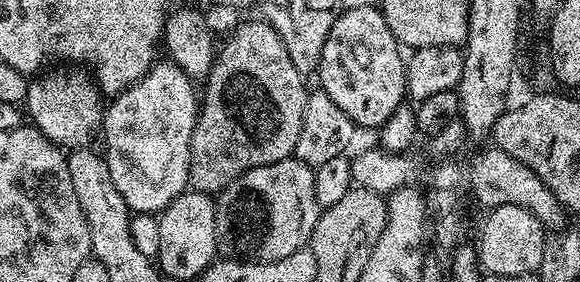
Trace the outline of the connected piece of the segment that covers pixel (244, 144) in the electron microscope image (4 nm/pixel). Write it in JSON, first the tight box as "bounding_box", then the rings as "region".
{"bounding_box":[189,17,308,193],"region":[[[255,17],[251,23],[242,23],[230,35],[230,40],[226,44],[221,44],[220,50],[217,52],[214,65],[210,69],[210,74],[204,80],[204,86],[200,91],[200,106],[198,108],[198,120],[194,126],[192,133],[192,141],[190,142],[190,181],[189,186],[195,191],[204,191],[207,193],[217,193],[226,188],[232,181],[236,181],[245,171],[251,171],[254,167],[260,165],[272,165],[276,161],[284,161],[291,158],[296,149],[296,137],[300,137],[300,125],[304,121],[304,105],[306,104],[306,96],[308,87],[305,87],[304,76],[298,72],[292,65],[292,57],[288,57],[288,49],[284,49],[284,41],[280,41],[280,33],[276,33],[276,29],[272,29],[272,25],[263,21],[261,18]]]}

